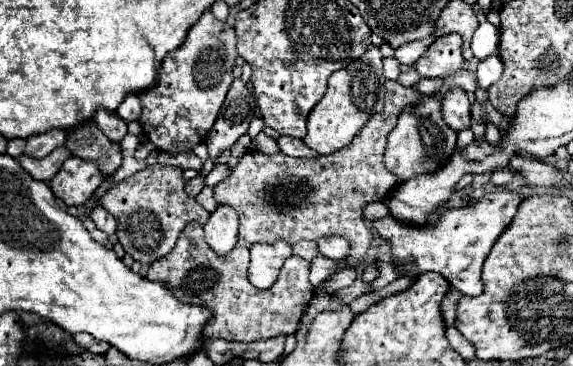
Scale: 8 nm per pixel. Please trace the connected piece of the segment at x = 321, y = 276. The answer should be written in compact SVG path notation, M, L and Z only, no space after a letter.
M319 254L319 256L315 256L313 262L311 262L309 280L314 287L317 287L321 282L329 278L335 270L337 270L337 264L333 264L333 258L327 258L327 256Z

